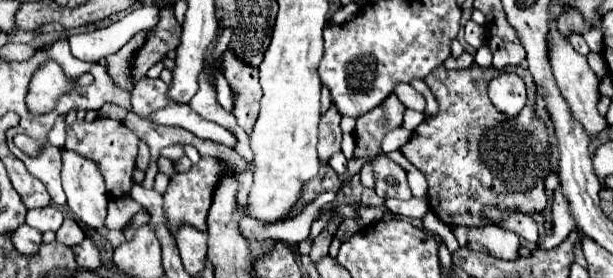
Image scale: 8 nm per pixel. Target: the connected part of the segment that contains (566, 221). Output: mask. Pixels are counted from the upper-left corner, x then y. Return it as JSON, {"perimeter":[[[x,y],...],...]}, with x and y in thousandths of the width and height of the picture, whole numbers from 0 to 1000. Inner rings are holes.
{"perimeter":[[[914,673],[907,680],[907,716],[900,737],[900,824],[904,838],[878,874],[878,896],[900,896],[914,881],[930,845],[930,831],[940,824],[940,809],[933,809],[933,781],[927,781],[927,737],[920,737],[920,716],[914,709]]]}

